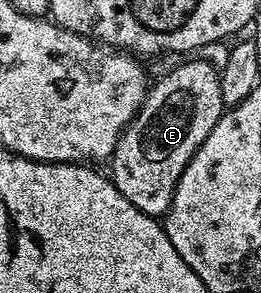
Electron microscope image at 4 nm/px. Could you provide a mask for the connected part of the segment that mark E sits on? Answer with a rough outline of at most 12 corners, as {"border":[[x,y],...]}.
{"border":[[173,89],[121,133],[111,180],[158,219],[219,123],[197,89]]}

